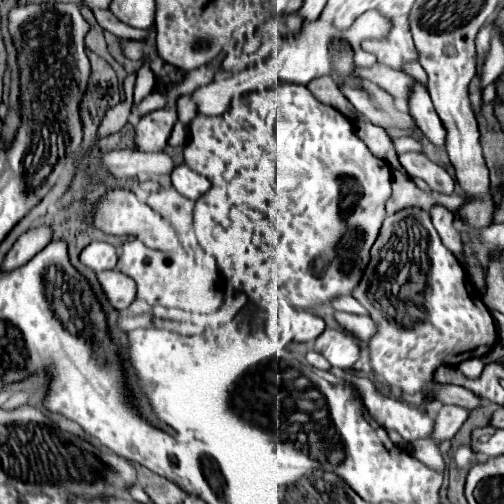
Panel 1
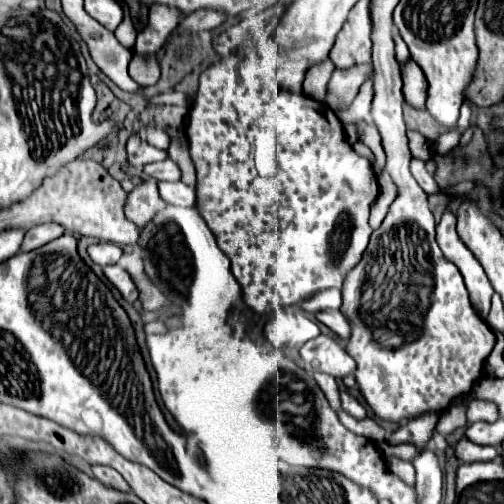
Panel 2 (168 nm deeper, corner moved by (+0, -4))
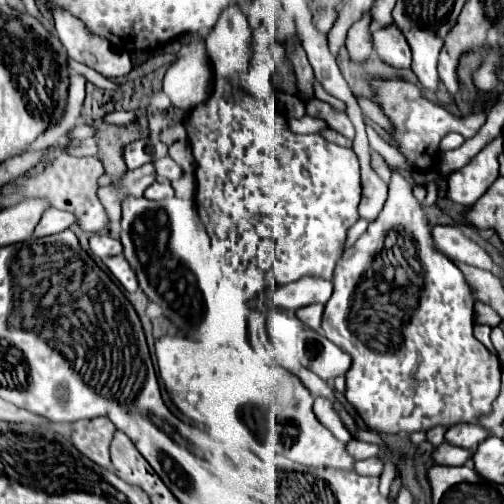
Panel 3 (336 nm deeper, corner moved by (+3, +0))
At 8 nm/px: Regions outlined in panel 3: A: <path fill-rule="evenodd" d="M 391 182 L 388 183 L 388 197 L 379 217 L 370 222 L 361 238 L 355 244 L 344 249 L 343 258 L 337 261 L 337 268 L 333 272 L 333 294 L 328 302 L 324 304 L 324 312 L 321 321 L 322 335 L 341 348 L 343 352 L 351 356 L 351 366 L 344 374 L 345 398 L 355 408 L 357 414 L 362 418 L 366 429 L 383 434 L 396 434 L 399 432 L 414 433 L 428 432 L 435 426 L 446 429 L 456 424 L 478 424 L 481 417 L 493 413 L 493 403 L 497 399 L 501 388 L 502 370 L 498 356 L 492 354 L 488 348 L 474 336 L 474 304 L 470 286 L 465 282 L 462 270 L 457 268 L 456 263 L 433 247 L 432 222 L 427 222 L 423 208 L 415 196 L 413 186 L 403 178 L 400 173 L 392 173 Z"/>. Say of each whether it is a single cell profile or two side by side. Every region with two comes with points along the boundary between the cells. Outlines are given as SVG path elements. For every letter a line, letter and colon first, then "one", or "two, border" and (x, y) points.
A: one

